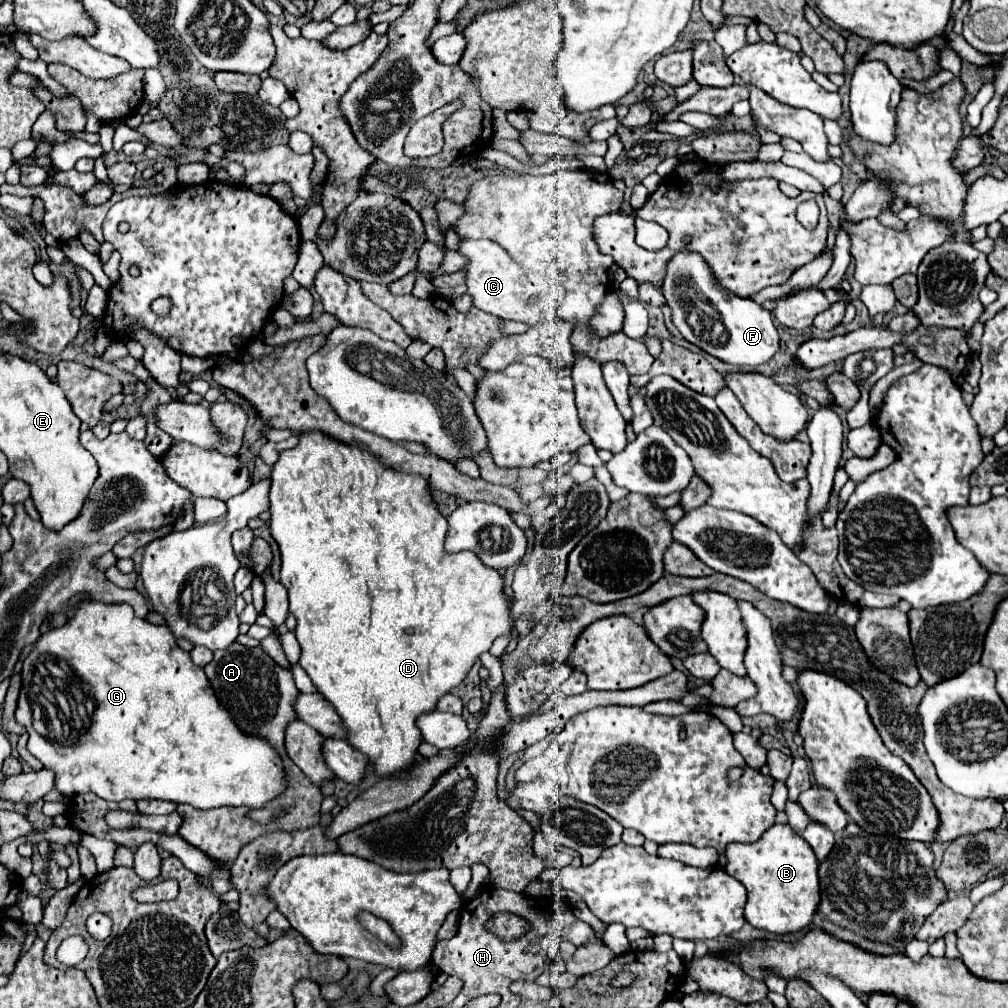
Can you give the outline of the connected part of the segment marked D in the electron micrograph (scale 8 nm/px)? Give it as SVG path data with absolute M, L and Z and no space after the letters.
M300 433L300 443L294 449L282 451L278 461L272 467L272 489L270 489L270 531L276 539L282 555L282 569L280 569L280 583L288 591L290 613L296 617L296 639L302 647L300 665L312 679L314 687L320 695L324 695L336 715L342 719L348 743L368 757L368 767L384 779L384 777L400 777L404 773L412 773L418 759L418 747L424 741L422 733L416 725L418 717L430 711L436 711L436 703L442 695L450 689L458 687L478 657L490 651L494 639L502 635L514 633L514 619L510 599L504 593L504 579L498 575L496 569L486 567L476 553L462 551L462 553L446 553L444 549L445 535L448 522L432 505L430 487L424 479L414 475L402 475L398 471L390 471L382 467L370 453L358 451L358 447L342 447L342 443L330 443L326 435L306 435Z

